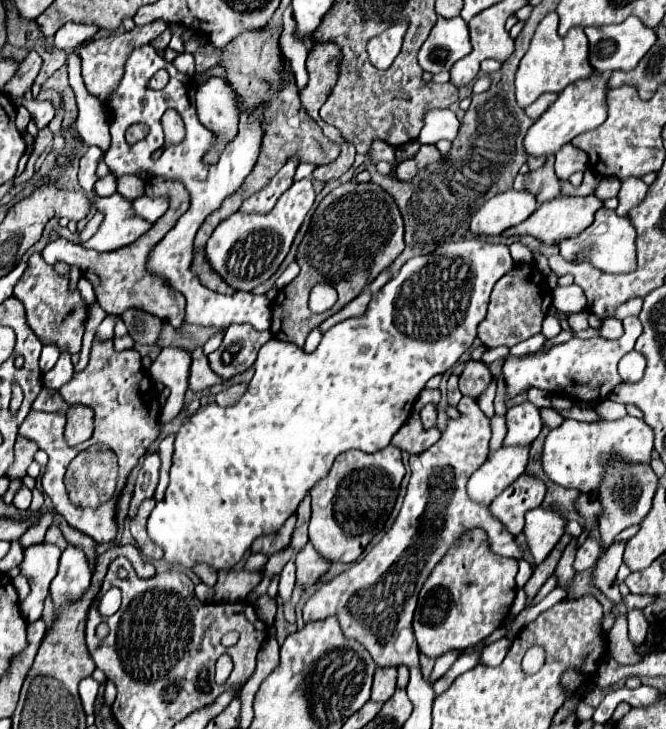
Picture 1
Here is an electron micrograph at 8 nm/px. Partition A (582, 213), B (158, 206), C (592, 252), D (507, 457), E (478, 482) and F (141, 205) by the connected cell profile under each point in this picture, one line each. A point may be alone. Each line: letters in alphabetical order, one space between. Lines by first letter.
A
B F
C
D E

